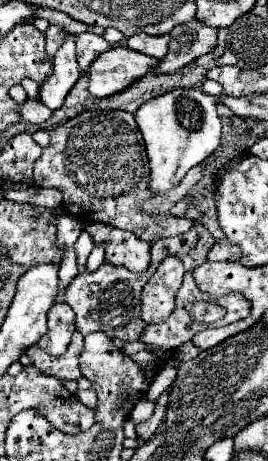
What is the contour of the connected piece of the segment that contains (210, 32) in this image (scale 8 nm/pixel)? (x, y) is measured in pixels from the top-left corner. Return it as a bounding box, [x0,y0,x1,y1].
[151,19,217,73]

